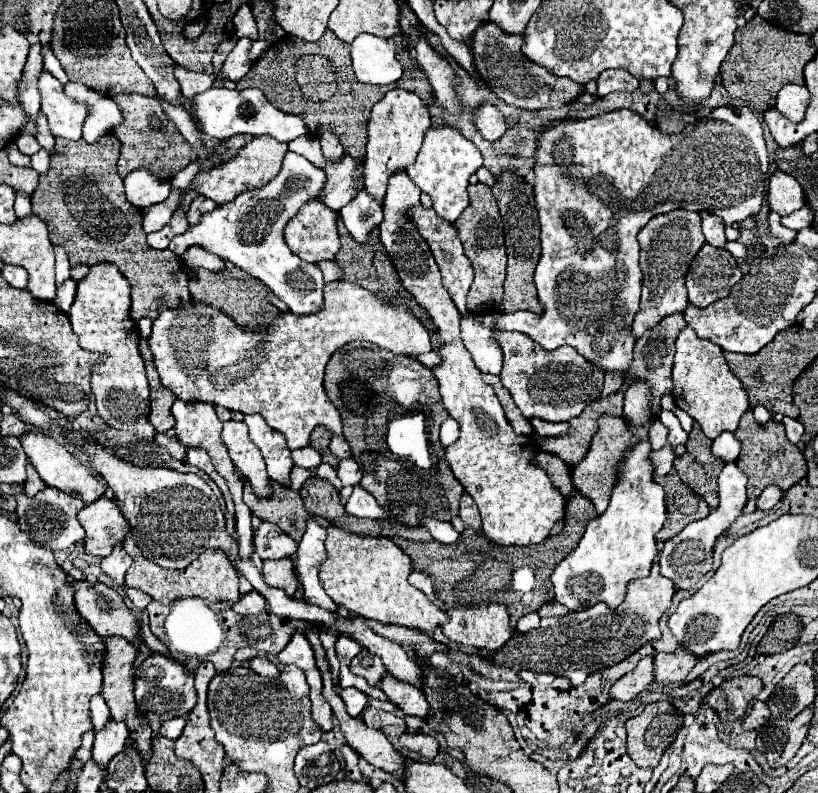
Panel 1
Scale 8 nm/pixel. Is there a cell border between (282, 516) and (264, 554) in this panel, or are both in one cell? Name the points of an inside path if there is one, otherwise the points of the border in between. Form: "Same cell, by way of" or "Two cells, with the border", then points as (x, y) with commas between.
Two cells, with the border (262, 521), (274, 522), (282, 531), (285, 531), (287, 536), (290, 536), (298, 543)

